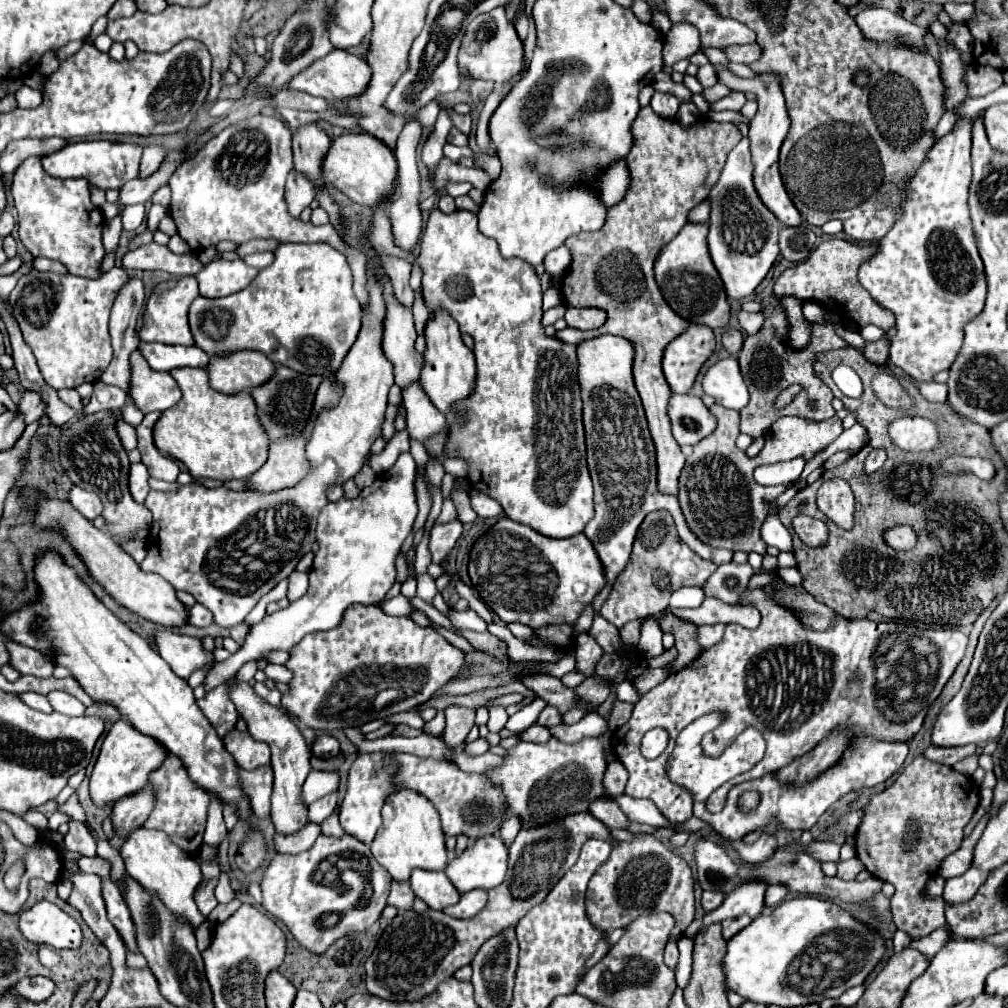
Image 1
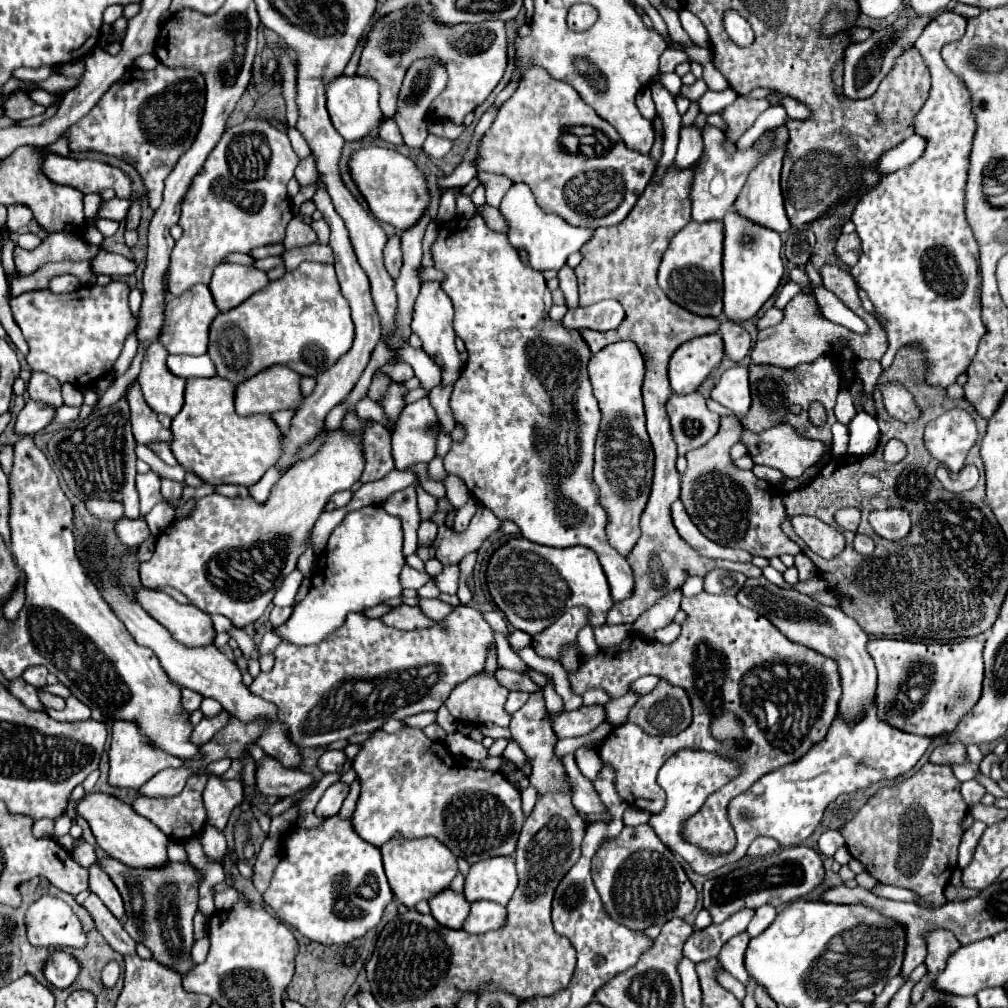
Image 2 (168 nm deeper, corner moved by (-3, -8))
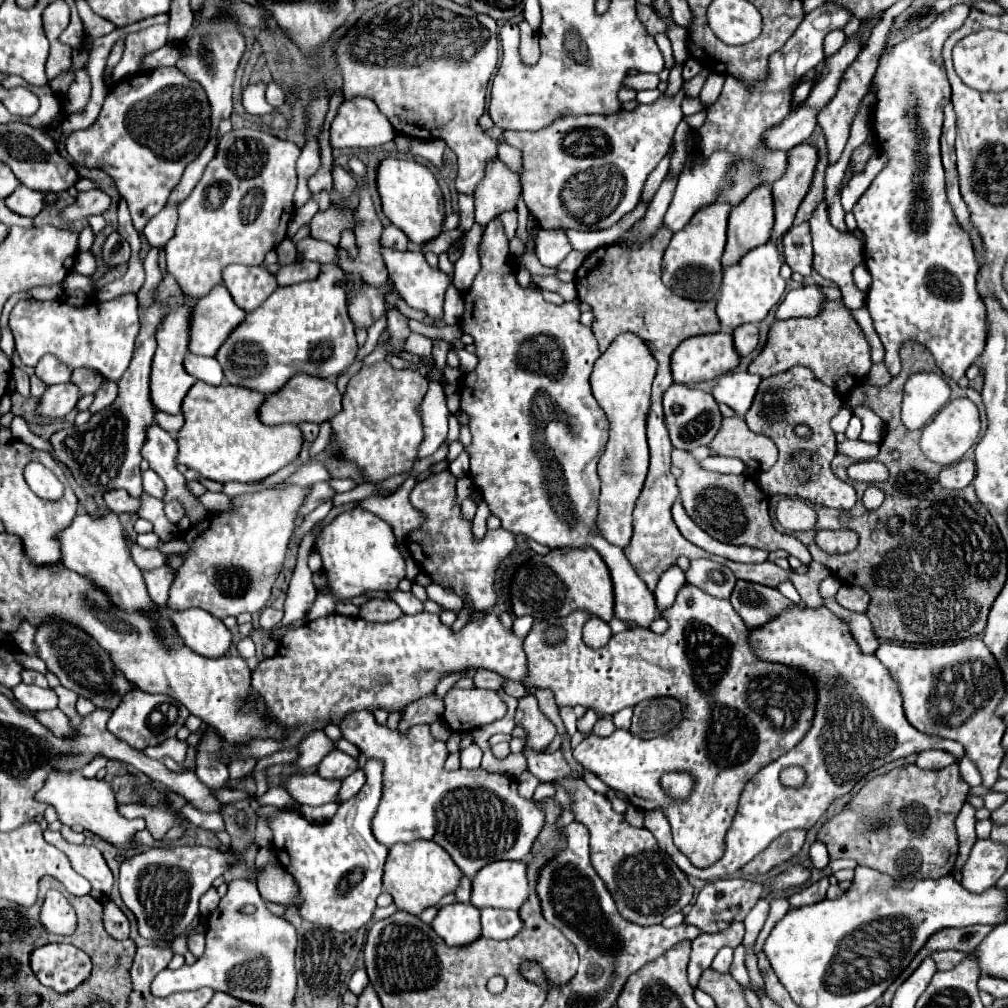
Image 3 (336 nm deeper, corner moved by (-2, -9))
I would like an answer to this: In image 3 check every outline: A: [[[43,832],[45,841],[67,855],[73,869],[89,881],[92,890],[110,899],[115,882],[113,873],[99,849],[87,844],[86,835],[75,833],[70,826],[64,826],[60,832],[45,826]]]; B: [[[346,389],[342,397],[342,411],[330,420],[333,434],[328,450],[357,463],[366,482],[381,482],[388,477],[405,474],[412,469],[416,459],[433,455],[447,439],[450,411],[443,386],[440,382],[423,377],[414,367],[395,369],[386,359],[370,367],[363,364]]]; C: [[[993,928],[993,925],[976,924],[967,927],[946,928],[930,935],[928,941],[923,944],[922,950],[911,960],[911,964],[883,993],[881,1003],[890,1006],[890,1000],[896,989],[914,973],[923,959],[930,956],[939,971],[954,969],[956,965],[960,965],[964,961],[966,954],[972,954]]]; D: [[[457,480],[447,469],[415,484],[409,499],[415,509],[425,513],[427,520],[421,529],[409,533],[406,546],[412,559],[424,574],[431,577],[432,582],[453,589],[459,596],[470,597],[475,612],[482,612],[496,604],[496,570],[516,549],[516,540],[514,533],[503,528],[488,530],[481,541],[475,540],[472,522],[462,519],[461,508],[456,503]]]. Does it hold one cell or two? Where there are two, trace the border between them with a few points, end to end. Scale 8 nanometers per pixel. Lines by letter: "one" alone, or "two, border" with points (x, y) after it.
A: two, border (60, 832), (70, 842), (76, 844), (86, 843)
B: two, border (429, 379), (426, 392), (417, 405), (423, 433), (423, 439), (416, 451), (417, 458)
C: two, border (965, 954), (956, 949), (946, 949), (935, 951), (930, 956)
D: one

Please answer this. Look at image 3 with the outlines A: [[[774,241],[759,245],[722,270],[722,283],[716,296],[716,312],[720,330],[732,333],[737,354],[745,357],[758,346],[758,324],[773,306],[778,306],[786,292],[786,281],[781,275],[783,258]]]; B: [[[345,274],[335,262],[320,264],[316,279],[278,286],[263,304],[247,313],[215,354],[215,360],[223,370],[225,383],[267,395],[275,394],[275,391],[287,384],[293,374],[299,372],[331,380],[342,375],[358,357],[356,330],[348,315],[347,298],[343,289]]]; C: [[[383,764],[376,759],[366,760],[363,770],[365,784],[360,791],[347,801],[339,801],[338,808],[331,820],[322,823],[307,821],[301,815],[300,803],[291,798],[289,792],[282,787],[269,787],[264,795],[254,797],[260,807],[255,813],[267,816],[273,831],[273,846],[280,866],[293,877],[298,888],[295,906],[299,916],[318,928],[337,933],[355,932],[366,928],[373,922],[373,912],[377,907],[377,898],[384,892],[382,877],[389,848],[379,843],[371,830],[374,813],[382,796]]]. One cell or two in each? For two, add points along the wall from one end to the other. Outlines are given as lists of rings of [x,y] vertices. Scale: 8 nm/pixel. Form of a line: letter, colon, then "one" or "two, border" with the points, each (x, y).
A: two, border (757, 324), (742, 324), (731, 332)
B: one
C: two, border (260, 806), (271, 805), (278, 808), (294, 809), (299, 812)

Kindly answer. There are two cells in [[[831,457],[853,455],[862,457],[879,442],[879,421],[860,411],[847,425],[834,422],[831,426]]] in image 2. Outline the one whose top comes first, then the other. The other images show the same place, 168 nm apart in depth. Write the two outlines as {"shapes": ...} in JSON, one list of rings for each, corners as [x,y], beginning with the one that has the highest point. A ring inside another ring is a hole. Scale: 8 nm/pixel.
{"shapes":[[[[860,411],[847,424],[850,441],[847,455],[862,457],[879,442],[879,421]]],[[[834,422],[830,430],[832,433],[831,457],[838,458],[838,456],[846,456],[848,453],[848,443],[850,441],[847,425]]]]}

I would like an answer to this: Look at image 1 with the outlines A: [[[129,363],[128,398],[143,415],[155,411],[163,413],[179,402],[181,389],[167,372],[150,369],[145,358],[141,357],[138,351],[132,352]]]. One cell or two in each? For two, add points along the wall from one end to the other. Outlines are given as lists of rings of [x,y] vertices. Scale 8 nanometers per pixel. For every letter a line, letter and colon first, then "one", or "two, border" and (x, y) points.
A: one

